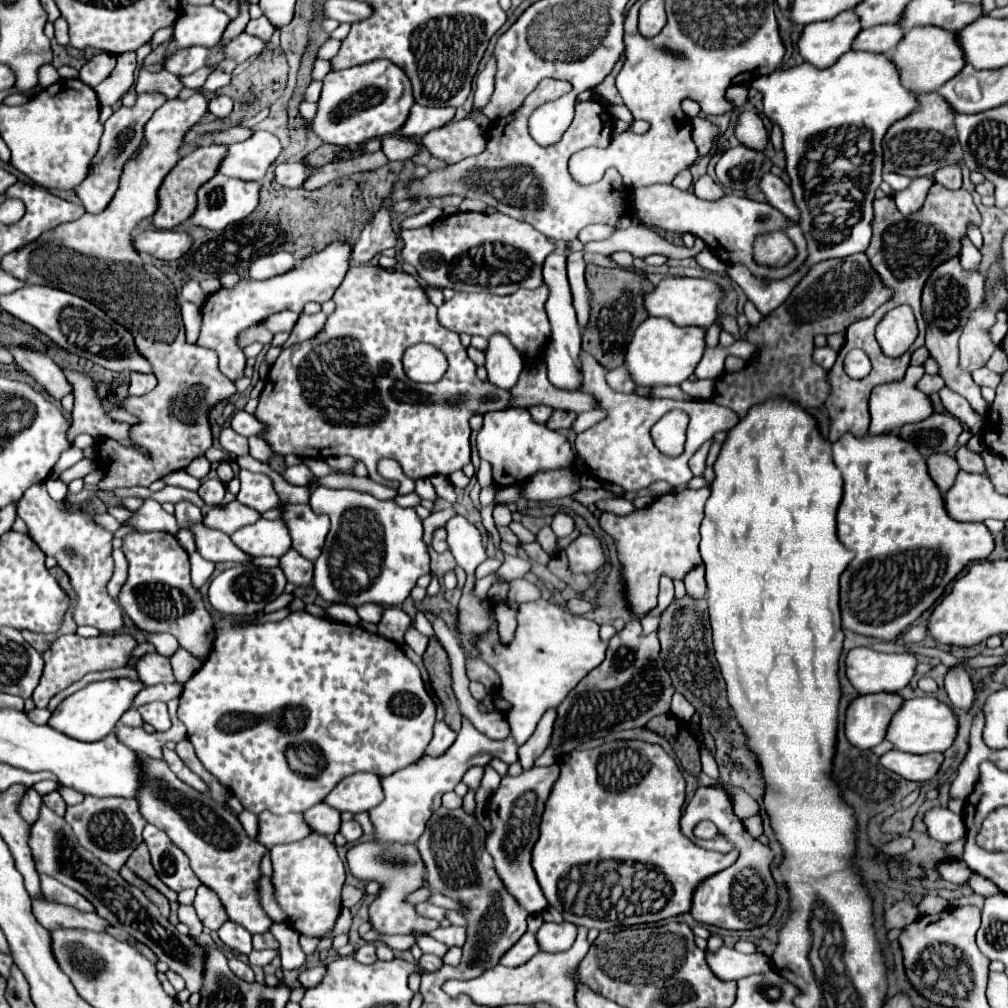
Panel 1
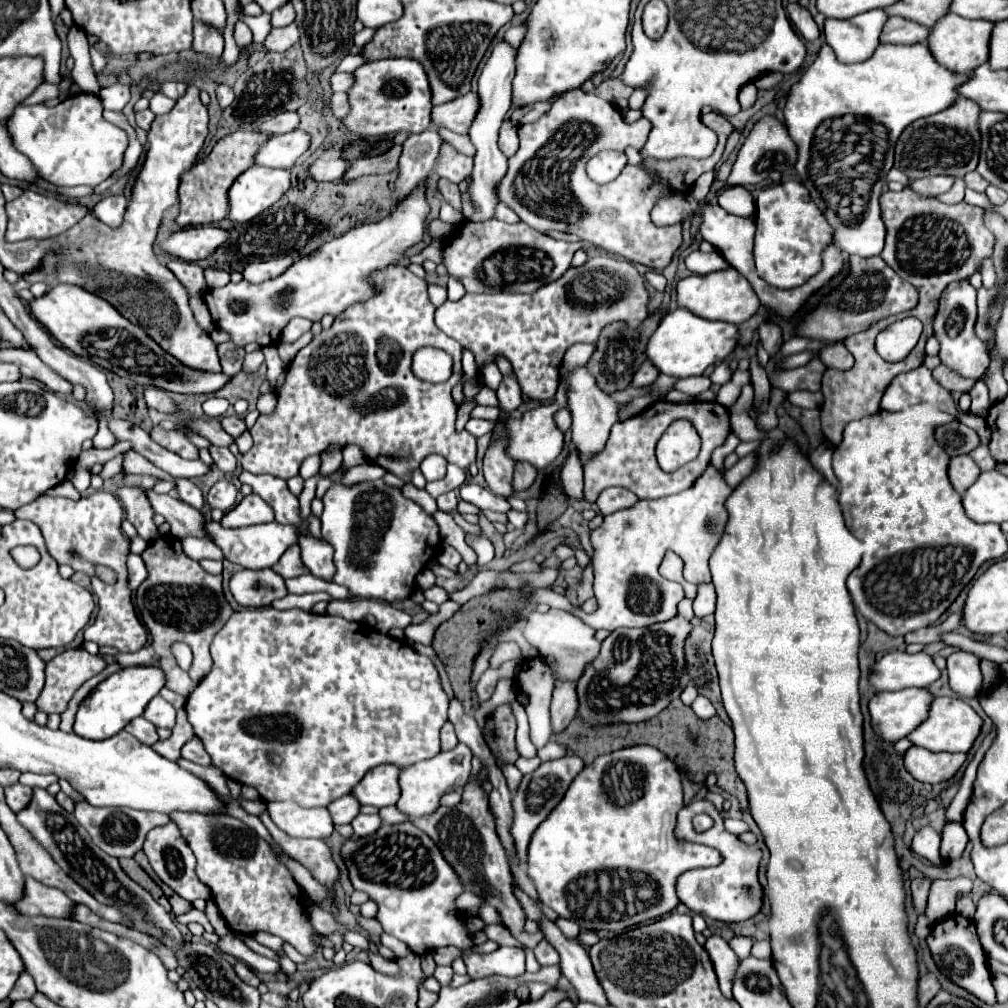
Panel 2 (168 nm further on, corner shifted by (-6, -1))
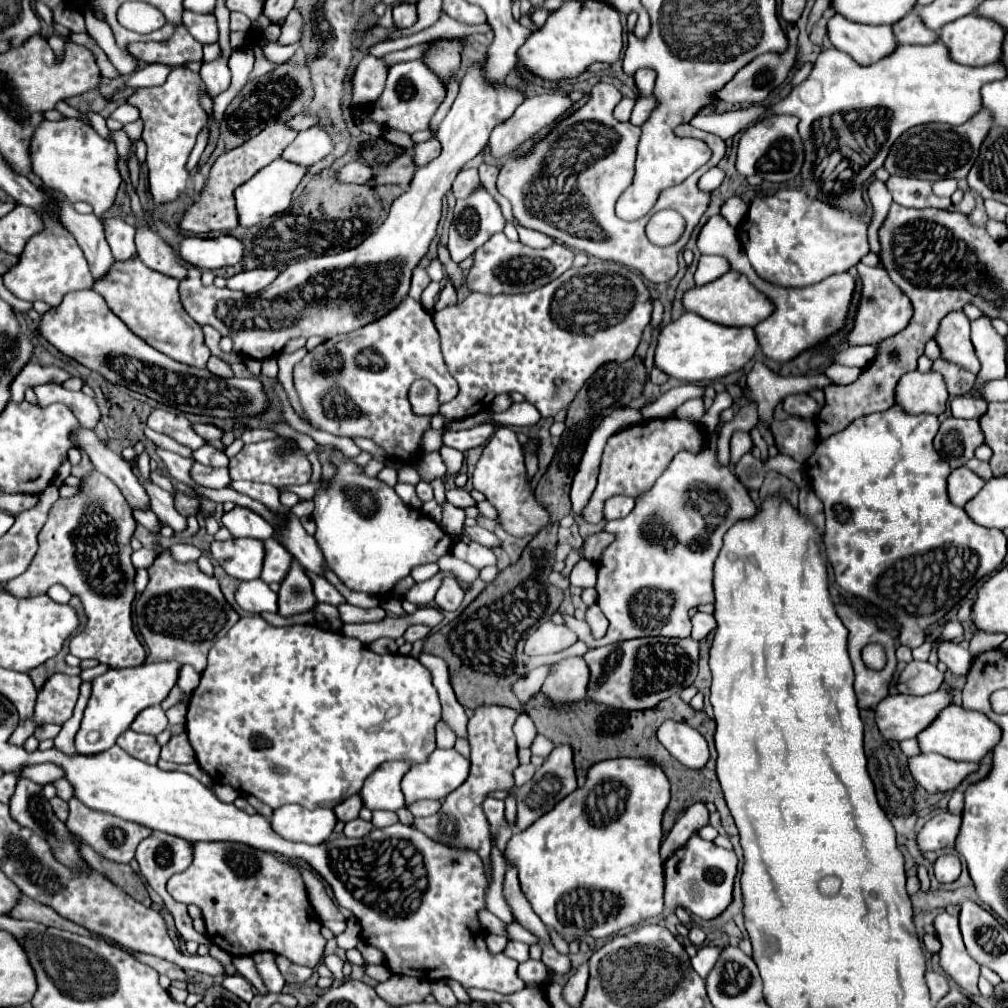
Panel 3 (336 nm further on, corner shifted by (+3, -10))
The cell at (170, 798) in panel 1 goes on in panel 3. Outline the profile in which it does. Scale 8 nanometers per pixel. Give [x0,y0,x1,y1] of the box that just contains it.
[167,843,325,967]

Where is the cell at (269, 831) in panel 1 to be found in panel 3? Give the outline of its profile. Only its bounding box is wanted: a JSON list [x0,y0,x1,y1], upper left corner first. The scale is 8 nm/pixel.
[271,805,337,845]

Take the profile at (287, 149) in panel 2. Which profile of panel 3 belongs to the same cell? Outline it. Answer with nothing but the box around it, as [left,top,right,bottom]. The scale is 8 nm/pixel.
[283,127,335,165]

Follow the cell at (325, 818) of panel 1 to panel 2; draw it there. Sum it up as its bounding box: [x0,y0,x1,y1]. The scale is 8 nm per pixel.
[328,794,360,826]

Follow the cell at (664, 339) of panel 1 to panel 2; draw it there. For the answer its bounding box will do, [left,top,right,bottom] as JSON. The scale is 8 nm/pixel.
[646,308,738,378]

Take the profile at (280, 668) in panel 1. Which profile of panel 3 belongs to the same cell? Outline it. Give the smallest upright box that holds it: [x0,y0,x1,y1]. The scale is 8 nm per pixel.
[187,615,441,809]

